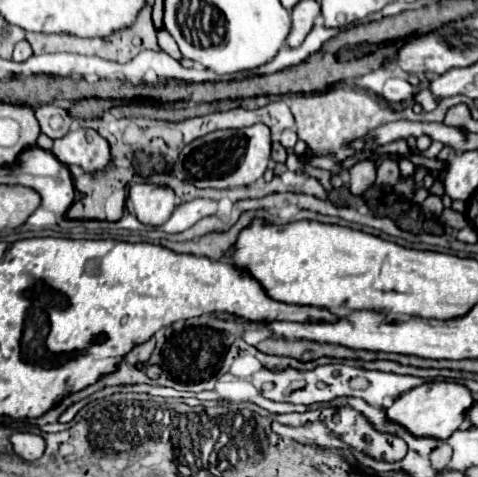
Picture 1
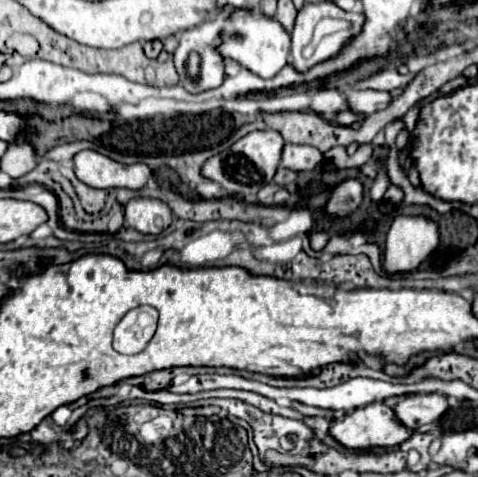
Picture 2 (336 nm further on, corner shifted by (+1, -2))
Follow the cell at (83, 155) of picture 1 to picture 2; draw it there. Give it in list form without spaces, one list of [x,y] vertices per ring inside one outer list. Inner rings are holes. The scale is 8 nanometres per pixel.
[[[93,150],[79,152],[73,162],[77,178],[93,188],[141,190],[153,174],[147,164],[119,164]]]

